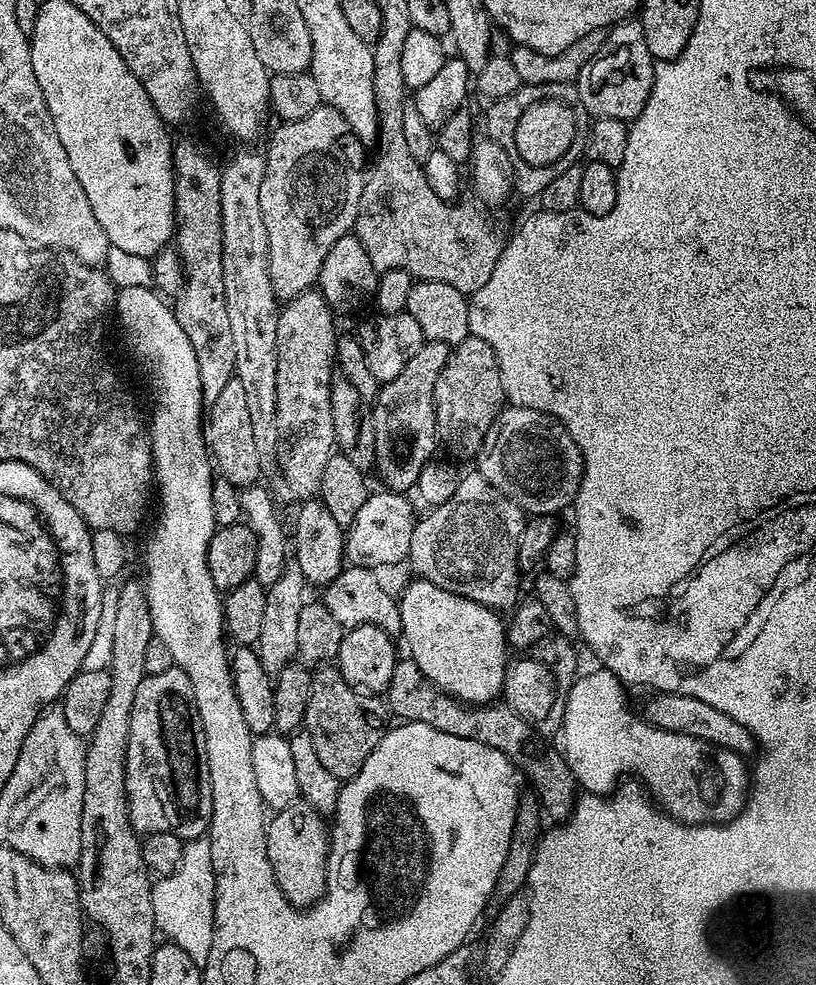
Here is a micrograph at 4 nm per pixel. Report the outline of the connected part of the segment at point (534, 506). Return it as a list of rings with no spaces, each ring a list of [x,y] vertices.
[[[501,408],[480,448],[479,460],[478,475],[532,516],[552,516],[569,507],[584,477],[584,459],[574,438],[560,421],[533,408]]]

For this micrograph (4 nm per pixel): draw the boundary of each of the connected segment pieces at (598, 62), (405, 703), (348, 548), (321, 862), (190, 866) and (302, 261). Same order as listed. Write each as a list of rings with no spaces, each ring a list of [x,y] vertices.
[[[639,19],[622,20],[607,29],[603,50],[581,70],[574,81],[580,95],[579,107],[587,115],[589,112],[592,118],[605,116],[625,122],[636,120],[654,86],[655,69],[656,64],[646,46]]]
[[[411,658],[397,659],[394,678],[390,678],[390,686],[386,689],[386,703],[393,717],[404,722],[413,724],[425,724],[434,726],[434,730],[442,730],[442,734],[454,734],[454,738],[470,738],[474,742],[482,742],[486,746],[494,746],[494,750],[502,750],[513,762],[520,762],[525,759],[524,747],[528,744],[529,721],[522,719],[507,702],[493,702],[491,704],[477,704],[469,706],[462,700],[456,700],[450,693],[444,692],[418,666]]]
[[[387,490],[379,491],[373,491],[368,495],[366,502],[358,510],[354,522],[347,525],[344,551],[349,565],[358,568],[381,570],[380,568],[388,568],[391,564],[405,563],[408,560],[410,538],[412,537],[412,531],[416,529],[417,521],[417,517],[415,515],[412,516],[412,504],[407,500],[409,498],[407,495]]]
[[[303,802],[288,804],[267,821],[268,857],[282,894],[296,908],[310,908],[328,888],[330,832],[325,817]]]
[[[207,839],[190,840],[184,844],[184,853],[180,865],[163,878],[157,879],[152,886],[152,901],[154,902],[154,918],[157,929],[164,932],[171,943],[182,946],[190,958],[201,966],[210,958],[210,948],[214,946],[214,902],[216,901],[216,875],[210,858],[210,846]]]
[[[321,106],[314,110],[314,114],[289,120],[279,127],[264,156],[262,194],[258,202],[262,202],[262,222],[266,222],[270,282],[277,297],[287,302],[298,294],[309,291],[317,283],[327,252],[338,238],[353,231],[365,177],[361,173],[359,176],[350,165],[344,164],[336,149],[336,139],[346,132],[344,119],[342,114],[338,114],[338,110]]]

